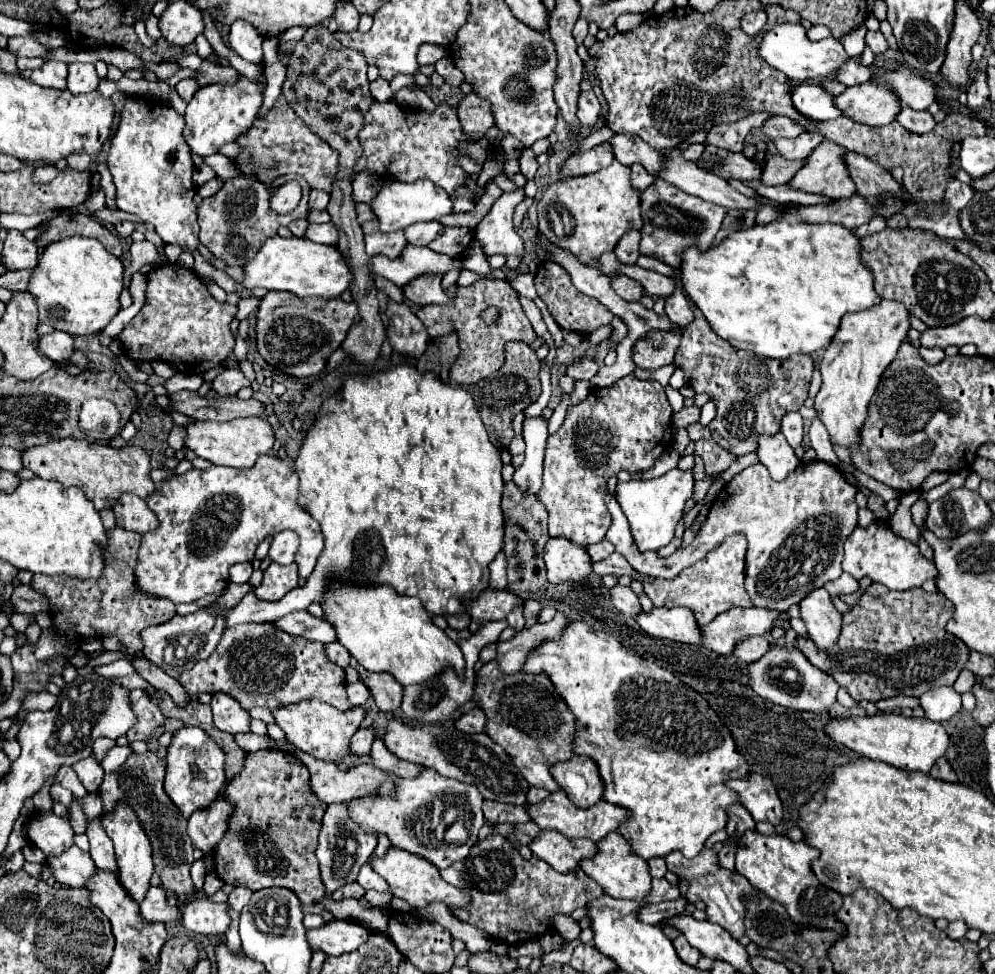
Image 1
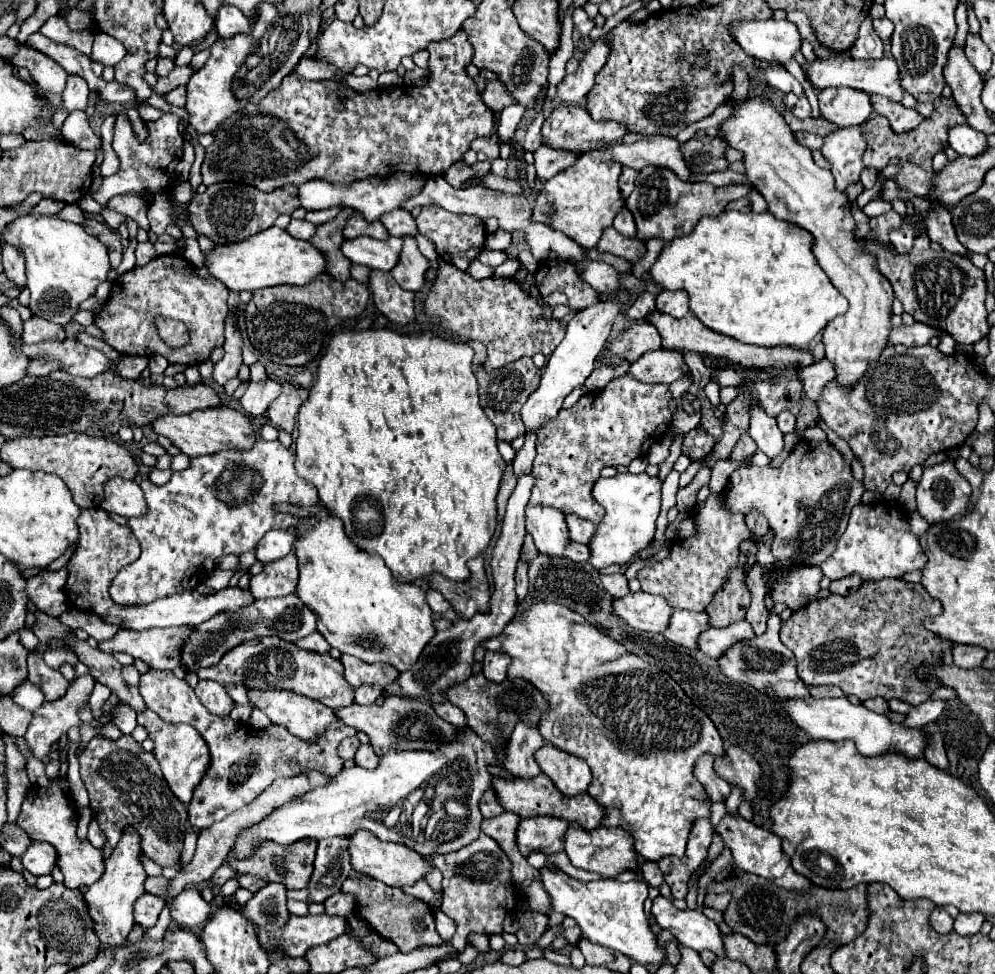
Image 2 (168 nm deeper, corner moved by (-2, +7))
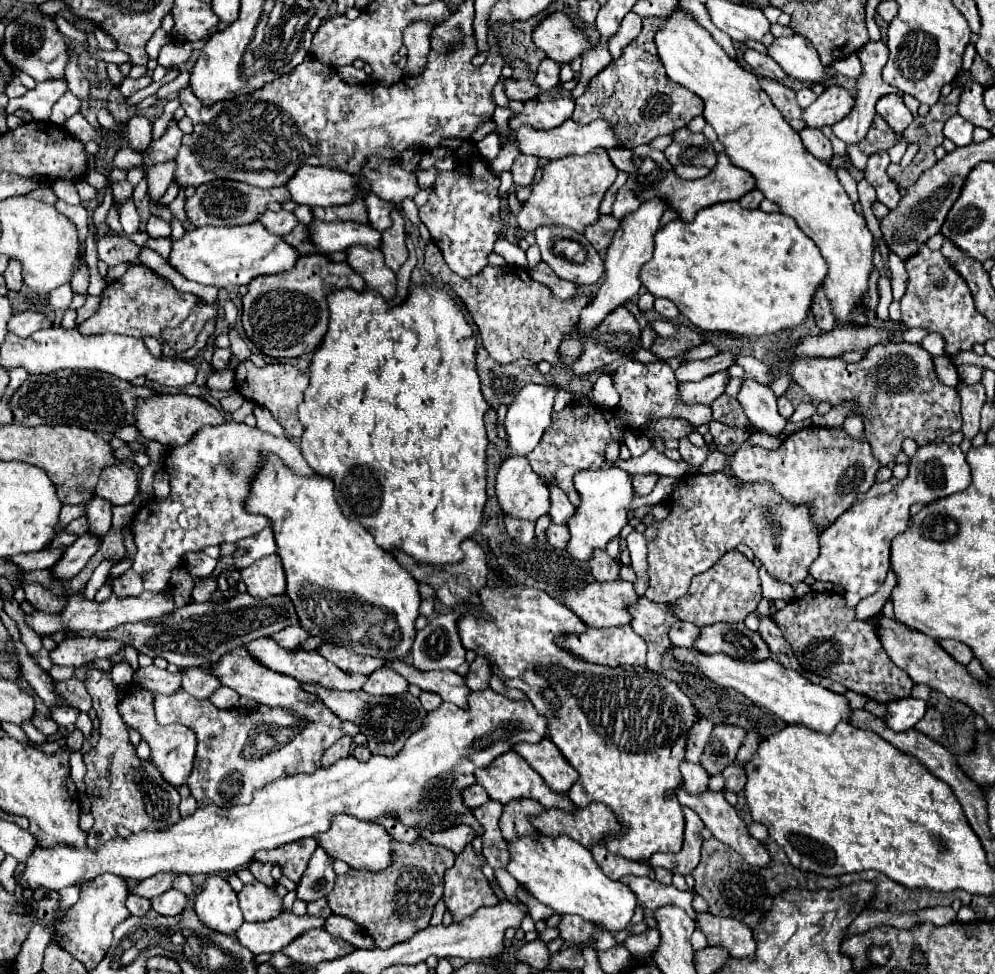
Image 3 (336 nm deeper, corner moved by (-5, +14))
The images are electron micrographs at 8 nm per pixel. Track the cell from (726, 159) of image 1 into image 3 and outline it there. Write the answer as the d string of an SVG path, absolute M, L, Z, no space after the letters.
M678 129L674 133L672 145L664 151L666 159L672 165L696 165L696 167L714 167L716 165L716 153L710 145L710 141L704 137L704 133L692 133L690 129Z

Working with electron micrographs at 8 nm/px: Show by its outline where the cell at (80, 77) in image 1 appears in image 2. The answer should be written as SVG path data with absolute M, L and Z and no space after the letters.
M69 76L67 78L67 86L61 94L61 108L65 108L67 112L73 110L85 110L89 104L89 88L85 84L85 80L81 80L79 76Z

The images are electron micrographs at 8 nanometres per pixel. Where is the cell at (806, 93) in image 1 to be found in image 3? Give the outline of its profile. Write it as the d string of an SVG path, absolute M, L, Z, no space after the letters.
M754 49L744 51L744 61L752 67L752 71L758 77L768 77L768 79L776 79L776 81L784 81L788 77L788 75L784 75L784 69L780 69L780 65L776 65L776 61L772 61L772 57L758 53Z

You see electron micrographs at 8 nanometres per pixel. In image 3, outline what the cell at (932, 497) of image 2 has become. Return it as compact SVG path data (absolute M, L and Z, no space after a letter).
M930 443L920 447L904 481L890 479L886 483L874 483L868 493L860 495L856 503L820 535L820 557L810 565L810 575L816 581L842 585L846 604L854 609L884 583L884 577L890 571L890 543L896 535L906 531L912 503L928 505L952 493L960 493L968 485L970 467L958 445Z

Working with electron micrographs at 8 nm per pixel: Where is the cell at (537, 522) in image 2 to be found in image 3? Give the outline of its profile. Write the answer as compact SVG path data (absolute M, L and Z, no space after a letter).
M508 457L502 463L496 475L496 495L498 495L500 507L504 509L504 513L514 519L536 523L542 515L550 513L550 489L544 485L538 473L530 467L526 457Z

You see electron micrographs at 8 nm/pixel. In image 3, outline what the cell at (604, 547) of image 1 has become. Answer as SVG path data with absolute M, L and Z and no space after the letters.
M554 483L548 485L550 487L550 495L552 495L552 507L550 507L550 517L552 521L556 521L556 525L566 525L568 523L568 517L572 513L576 513L576 507L568 501L566 493L556 487Z

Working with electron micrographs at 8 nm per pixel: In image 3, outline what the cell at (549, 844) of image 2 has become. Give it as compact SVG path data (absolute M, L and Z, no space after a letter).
M516 799L504 805L504 813L500 817L500 831L504 839L516 841L520 837L532 837L534 841L538 841L540 833L536 831L536 827L532 827L528 817L542 815L544 811L546 809L532 799Z

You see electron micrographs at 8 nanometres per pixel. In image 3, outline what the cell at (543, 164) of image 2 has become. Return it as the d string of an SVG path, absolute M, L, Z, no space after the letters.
M520 155L512 165L512 177L516 185L528 185L534 179L536 169L540 167L540 159L532 155Z

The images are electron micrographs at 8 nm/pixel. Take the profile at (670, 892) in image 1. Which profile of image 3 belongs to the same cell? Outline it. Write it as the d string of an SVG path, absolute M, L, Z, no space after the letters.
M542 835L538 843L528 837L522 837L520 841L508 845L512 857L506 871L518 883L526 885L528 891L540 903L552 907L560 915L566 913L580 915L584 921L602 925L610 933L632 929L630 923L634 909L638 905L636 895L622 881L614 881L608 875L604 875L604 871L596 865L592 853L584 845L572 841L570 837L550 839L546 835Z

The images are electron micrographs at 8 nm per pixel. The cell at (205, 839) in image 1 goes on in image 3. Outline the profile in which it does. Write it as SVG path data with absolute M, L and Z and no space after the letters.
M182 689L174 691L172 695L154 693L154 709L156 719L160 725L170 723L182 723L190 727L198 737L198 749L194 759L194 769L188 779L188 787L192 791L192 797L196 799L198 807L204 805L248 805L252 801L252 795L256 789L262 789L264 785L280 779L290 777L296 773L312 773L320 767L320 759L328 747L332 747L342 735L356 735L358 725L352 721L342 721L336 717L326 705L294 705L292 709L270 709L266 705L260 705L256 709L216 709L210 701L200 701Z

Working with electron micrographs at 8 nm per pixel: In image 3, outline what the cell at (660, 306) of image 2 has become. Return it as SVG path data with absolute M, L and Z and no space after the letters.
M660 297L656 299L654 311L656 311L656 313L660 313L662 317L670 319L670 321L676 321L676 319L680 317L680 311L676 309L676 305L674 305L672 301L668 301L668 299L660 299Z

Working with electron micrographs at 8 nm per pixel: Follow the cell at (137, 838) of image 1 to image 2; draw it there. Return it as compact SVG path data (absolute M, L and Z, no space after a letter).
M127 828L123 832L121 842L113 850L111 858L105 860L103 876L83 892L83 900L87 904L89 918L93 920L93 932L99 938L99 952L107 952L107 950L113 950L119 944L123 944L135 924L133 904L143 894L143 882L147 878L143 866L141 866L141 860L139 860L141 854L143 852L139 848L137 834L133 832L133 828Z

